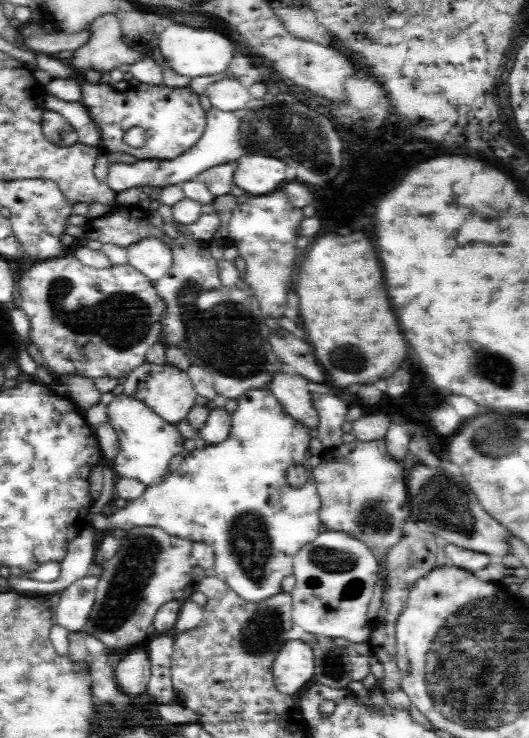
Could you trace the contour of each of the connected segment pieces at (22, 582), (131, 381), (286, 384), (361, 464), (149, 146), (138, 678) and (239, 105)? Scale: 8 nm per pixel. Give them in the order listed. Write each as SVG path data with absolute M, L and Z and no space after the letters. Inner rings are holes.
M92 530L82 532L74 542L68 546L68 554L62 560L62 574L54 582L38 582L34 578L26 576L10 576L4 590L16 590L18 594L46 594L52 596L56 592L68 590L68 586L76 584L78 580L88 576L88 570L92 566L92 560L96 558L96 546L92 540Z
M142 364L138 366L124 382L124 394L128 398L144 402L150 410L154 410L160 418L164 418L170 424L178 424L182 420L188 420L188 414L192 410L194 400L196 400L196 388L190 380L190 376L184 370L178 370L174 366L158 366L158 364Z
M276 372L272 382L266 386L280 406L294 418L296 422L316 428L318 426L318 410L312 406L312 394L308 392L308 380L300 374L286 374L286 372Z
M354 440L348 446L338 446L328 450L322 456L322 462L314 468L316 488L320 494L320 518L328 530L344 530L352 538L366 542L366 546L376 556L378 564L386 564L386 554L396 542L402 538L402 526L408 518L414 518L410 512L410 498L408 498L408 482L404 478L404 464L394 460L386 450L386 440L376 442L360 442Z
M36 56L34 66L26 64L32 72L46 72L54 80L66 80L76 78L80 80L80 88L84 92L82 104L88 108L88 114L92 122L100 130L100 148L112 158L114 154L128 154L136 160L174 160L182 154L186 154L206 132L208 114L200 106L200 96L192 92L192 88L168 88L168 86L148 86L140 84L134 88L128 88L126 92L116 92L110 88L110 84L90 86L82 76L76 76L76 72L66 64L52 56ZM130 128L142 128L146 132L146 144L142 148L130 148L124 144L124 134Z
M144 646L140 650L134 650L132 654L128 654L116 668L116 682L122 694L136 698L138 694L146 694L146 650Z
M228 78L212 84L208 90L204 90L204 94L210 98L212 106L216 106L218 110L224 110L224 112L242 110L252 100L250 92L246 88L242 88L238 80L228 80Z

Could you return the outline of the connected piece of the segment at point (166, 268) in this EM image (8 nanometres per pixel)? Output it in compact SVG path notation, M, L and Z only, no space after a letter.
M144 238L126 248L126 252L128 266L140 270L154 284L162 284L162 278L172 270L174 264L172 248L168 248L162 238Z

